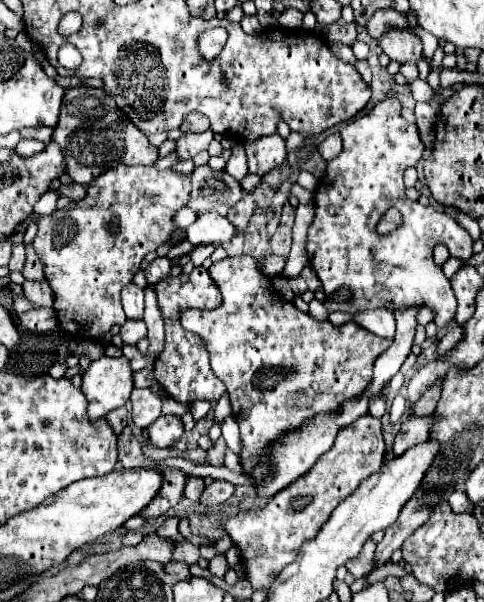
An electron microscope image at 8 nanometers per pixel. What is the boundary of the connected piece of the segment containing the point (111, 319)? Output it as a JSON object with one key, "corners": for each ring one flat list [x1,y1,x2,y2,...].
{"corners":[[120,165,120,167,110,169,110,171,102,173,100,177,96,177,96,179,88,185,86,197,80,199,80,201,76,201,74,207,68,207,68,209,56,209,56,211,50,215,56,223,46,223,46,217,40,219,40,223,38,223,38,235,36,235,36,239,34,239,34,243,36,243,36,253,38,253,38,257,40,257,42,263,44,263,46,279,48,279,48,283,52,285,54,295,56,295,56,299,54,299,54,309,56,309,58,321,60,321,60,325,62,325,68,333,72,333,72,335,76,335,76,337,84,335,84,337,98,339,98,337,102,337,104,333,108,333,112,325,122,325,122,323,126,321,124,311,122,311,122,303,120,303,120,293,122,293,122,289,134,279,136,271,140,269,142,259,144,259,150,251,156,251,158,245,170,243,172,237,174,237,174,233,180,231,180,229,174,225,172,217,174,217,182,207,186,207,186,203,188,203,188,199,190,199,190,187,192,187,192,183,190,183,190,175,180,175,180,173,174,173,172,169,158,171,156,167,126,167,126,165]]}

